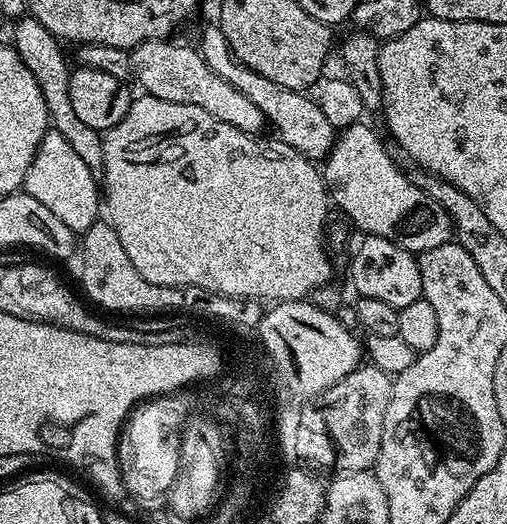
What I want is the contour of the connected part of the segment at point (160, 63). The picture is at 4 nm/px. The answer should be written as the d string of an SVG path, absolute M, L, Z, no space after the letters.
M169 39L147 40L131 49L132 75L135 83L140 83L145 93L154 98L162 98L166 102L178 102L186 106L202 106L206 114L214 114L218 122L226 122L226 126L234 126L234 130L263 133L266 121L262 110L242 94L242 90L234 90L226 78L218 78L210 66L201 58L195 47L187 48L184 44L170 44Z

